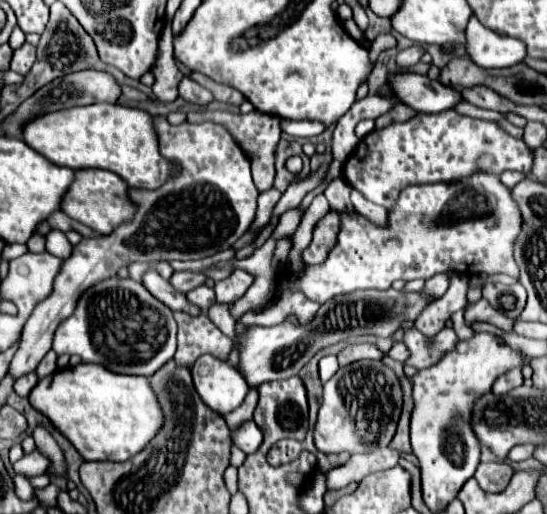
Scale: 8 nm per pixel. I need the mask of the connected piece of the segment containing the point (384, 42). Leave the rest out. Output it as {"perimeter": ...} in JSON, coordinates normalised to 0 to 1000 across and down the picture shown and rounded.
{"perimeter":[[[691,64],[691,72],[680,80],[680,91],[676,91],[676,119],[680,125],[687,121],[691,103],[702,99],[702,95],[717,95],[724,91],[724,76],[713,68],[713,64]]]}

